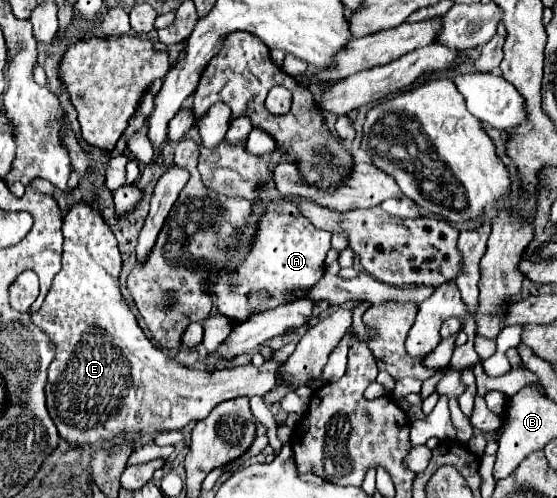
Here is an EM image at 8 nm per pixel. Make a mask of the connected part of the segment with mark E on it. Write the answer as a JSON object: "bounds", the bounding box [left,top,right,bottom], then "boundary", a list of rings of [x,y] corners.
{"bounds":[34,199,286,443],"boundary":[[[82,199],[76,203],[68,201],[68,213],[64,217],[64,253],[62,271],[54,277],[52,289],[44,299],[44,305],[34,313],[34,323],[50,335],[56,345],[54,361],[48,367],[46,383],[46,403],[48,413],[58,429],[58,435],[68,443],[102,443],[112,441],[120,431],[132,433],[154,433],[154,431],[174,431],[182,429],[190,421],[200,421],[222,401],[236,397],[264,397],[268,391],[284,385],[286,379],[280,375],[282,363],[274,357],[266,359],[262,367],[238,365],[218,369],[210,375],[200,369],[182,367],[174,363],[164,351],[154,347],[144,331],[138,327],[136,317],[120,295],[120,269],[122,259],[114,239],[114,233],[104,223],[102,215],[94,207],[86,205]]]}

